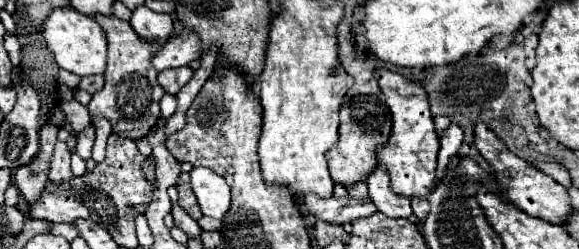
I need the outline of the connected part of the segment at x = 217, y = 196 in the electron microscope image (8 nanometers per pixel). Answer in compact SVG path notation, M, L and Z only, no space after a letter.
M201 166L191 170L191 182L203 214L211 218L223 218L231 202L229 184L221 180L221 176L217 176L211 168L201 168Z

